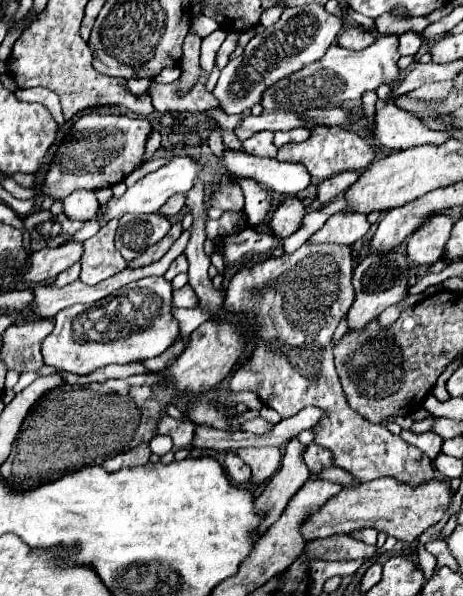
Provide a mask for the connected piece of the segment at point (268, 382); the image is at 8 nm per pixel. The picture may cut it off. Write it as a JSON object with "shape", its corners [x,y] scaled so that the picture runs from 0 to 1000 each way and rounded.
{"shape":[[[659,406],[650,416],[637,419],[637,426],[611,426],[603,433],[585,433],[581,440],[555,443],[546,450],[516,453],[503,470],[495,473],[490,493],[486,493],[486,517],[499,527],[525,523],[546,550],[551,567],[551,591],[538,607],[529,607],[516,621],[499,628],[499,654],[503,658],[546,658],[559,664],[559,671],[598,688],[607,701],[624,701],[629,695],[641,695],[654,681],[685,681],[698,685],[702,698],[676,715],[680,721],[680,742],[711,752],[719,762],[719,779],[749,789],[762,799],[767,812],[784,812],[810,802],[849,799],[862,809],[875,809],[883,815],[905,815],[914,809],[927,809],[940,802],[935,775],[922,762],[914,762],[905,752],[879,745],[866,732],[844,728],[827,711],[793,708],[784,698],[775,698],[745,671],[745,661],[737,654],[732,631],[724,624],[719,611],[719,591],[715,591],[715,567],[732,544],[732,537],[749,527],[758,517],[758,507],[767,500],[762,480],[758,480],[758,460],[762,460],[762,436],[754,413],[741,409],[667,409]]]}

